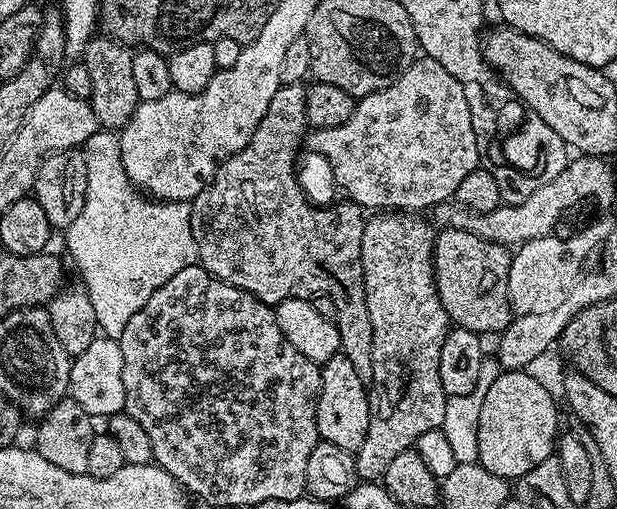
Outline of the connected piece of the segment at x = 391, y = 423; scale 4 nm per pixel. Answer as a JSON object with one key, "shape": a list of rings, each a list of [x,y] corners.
{"shape":[[[380,211],[365,220],[364,230],[362,231],[362,271],[366,283],[366,307],[370,307],[370,323],[374,327],[374,371],[372,372],[372,380],[368,385],[370,427],[366,427],[366,439],[362,439],[362,447],[356,450],[354,456],[356,458],[357,478],[368,483],[383,478],[386,467],[390,467],[391,461],[396,456],[402,455],[402,451],[413,448],[420,435],[425,435],[426,431],[441,428],[445,424],[443,422],[444,416],[447,415],[448,405],[450,405],[450,398],[442,391],[442,379],[438,379],[438,355],[442,351],[442,343],[446,339],[450,328],[450,318],[442,307],[442,299],[438,299],[436,272],[432,266],[432,252],[436,246],[437,230],[427,220],[424,222],[420,217],[423,216],[409,215],[404,211]]]}

